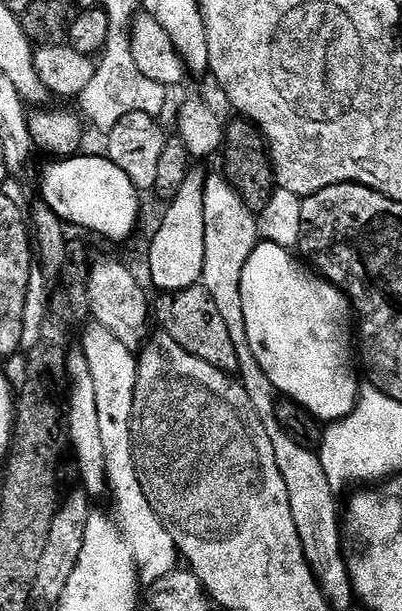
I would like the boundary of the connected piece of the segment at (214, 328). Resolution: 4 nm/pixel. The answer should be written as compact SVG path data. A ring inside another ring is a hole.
M204 285L188 286L182 290L170 290L160 295L161 299L155 302L155 322L179 348L183 348L214 365L219 370L233 372L237 370L237 350L234 348L227 324L219 312L213 297L205 291Z

